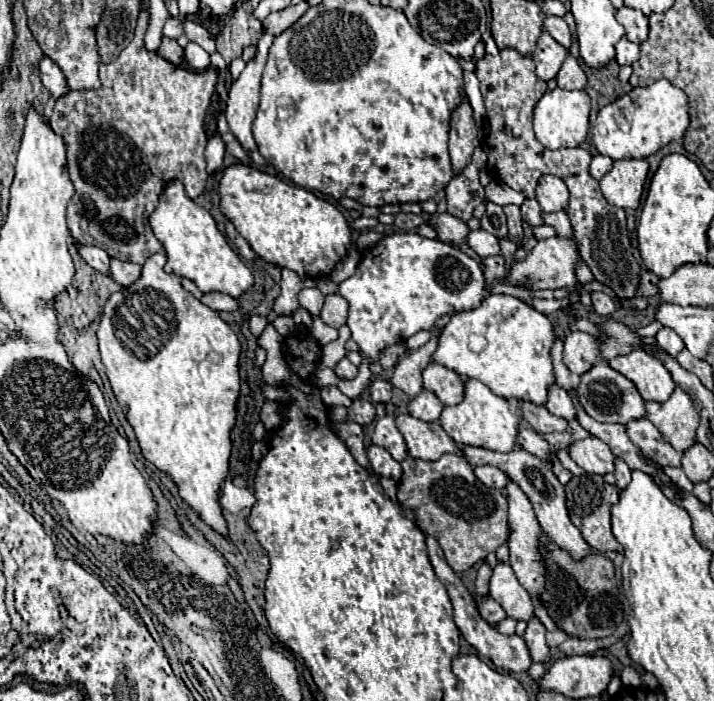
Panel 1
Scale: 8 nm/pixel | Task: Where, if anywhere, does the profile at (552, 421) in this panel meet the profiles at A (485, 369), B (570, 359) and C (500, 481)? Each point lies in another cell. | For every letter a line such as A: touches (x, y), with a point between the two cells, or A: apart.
A: touches (533, 402)
B: apart
C: apart

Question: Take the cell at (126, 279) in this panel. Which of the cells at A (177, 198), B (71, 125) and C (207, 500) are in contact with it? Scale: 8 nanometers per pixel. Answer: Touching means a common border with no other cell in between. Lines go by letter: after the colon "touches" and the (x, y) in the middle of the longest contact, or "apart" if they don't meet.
A: apart
B: touches (126, 260)
C: touches (136, 279)

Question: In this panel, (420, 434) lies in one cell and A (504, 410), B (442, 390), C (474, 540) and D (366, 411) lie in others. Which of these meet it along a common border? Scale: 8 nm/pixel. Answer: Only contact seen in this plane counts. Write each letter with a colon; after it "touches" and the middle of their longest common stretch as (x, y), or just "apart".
A: touches (448, 433)
B: apart
C: touches (436, 459)
D: apart

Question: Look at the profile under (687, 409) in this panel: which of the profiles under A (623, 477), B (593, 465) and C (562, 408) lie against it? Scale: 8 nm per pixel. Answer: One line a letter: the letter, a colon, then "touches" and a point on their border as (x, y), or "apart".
A: apart
B: apart
C: apart

